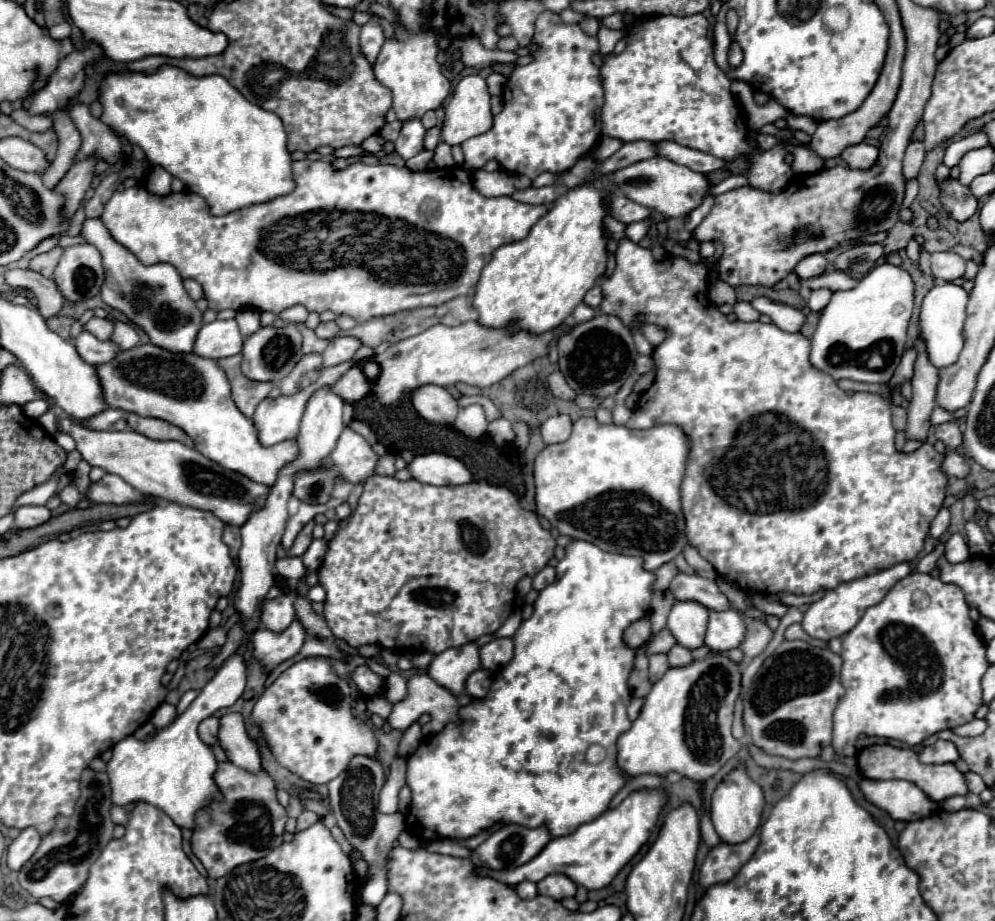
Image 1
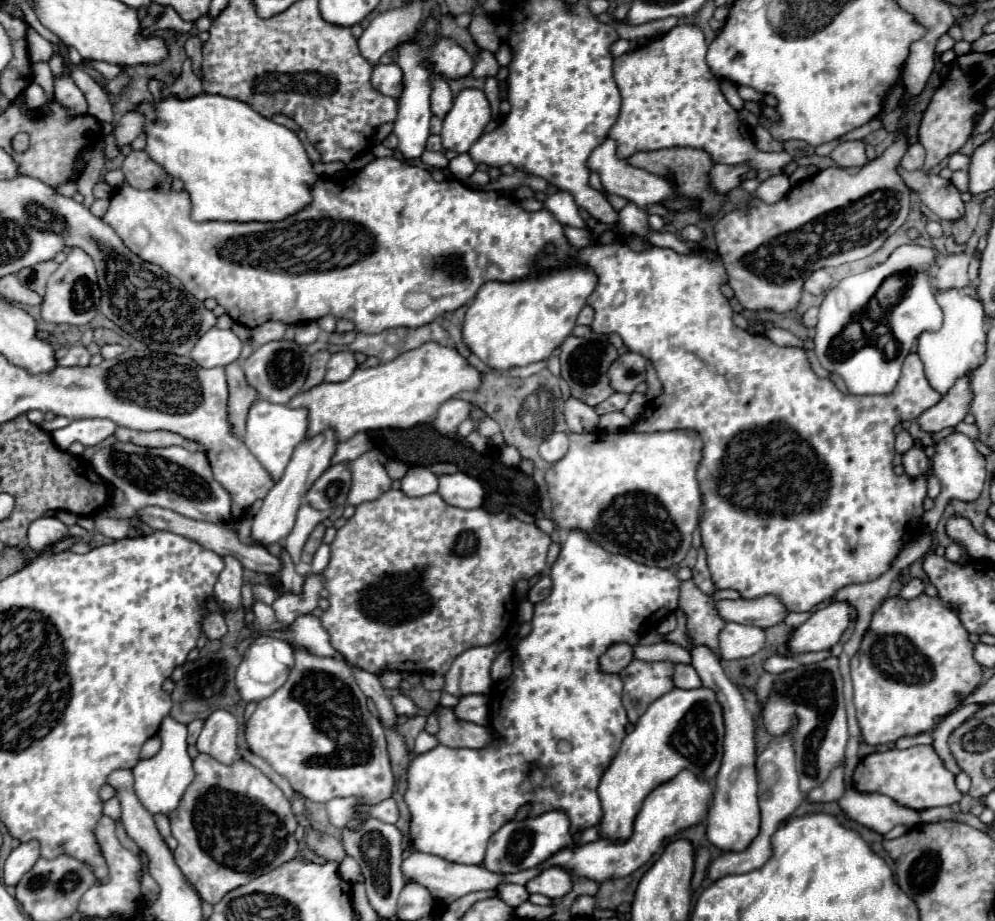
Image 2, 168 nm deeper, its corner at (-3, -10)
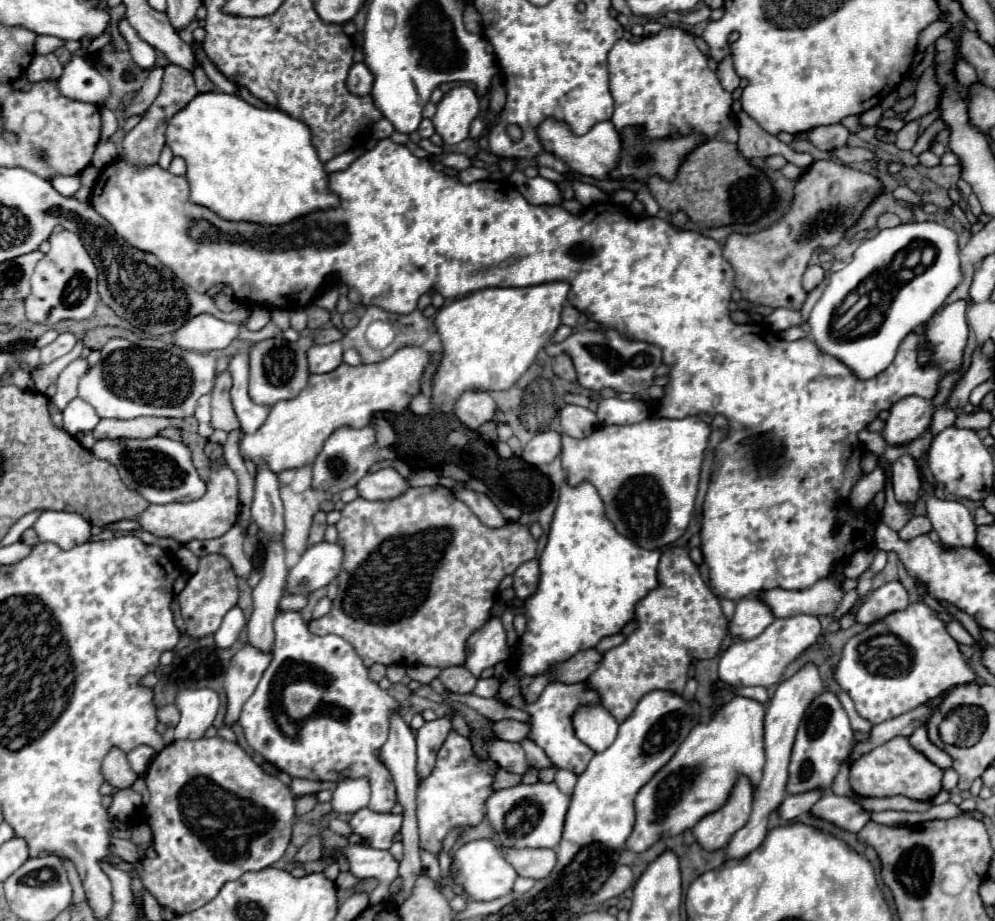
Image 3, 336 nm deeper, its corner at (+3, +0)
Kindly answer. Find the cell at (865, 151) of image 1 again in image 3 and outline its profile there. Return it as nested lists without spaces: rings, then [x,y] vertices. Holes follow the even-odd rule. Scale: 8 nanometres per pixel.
[[[841,123],[839,125],[821,125],[821,127],[815,127],[809,131],[809,141],[821,151],[831,151],[835,147],[847,145],[847,137],[849,137],[849,131]]]

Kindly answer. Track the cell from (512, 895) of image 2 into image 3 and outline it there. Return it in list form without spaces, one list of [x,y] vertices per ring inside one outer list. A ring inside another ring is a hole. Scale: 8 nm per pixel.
[[[475,839],[475,841],[461,845],[453,853],[449,871],[451,871],[455,885],[459,885],[463,889],[463,893],[469,897],[469,901],[493,901],[493,899],[505,897],[511,893],[511,887],[517,877],[513,865],[507,863],[503,853],[491,839]]]

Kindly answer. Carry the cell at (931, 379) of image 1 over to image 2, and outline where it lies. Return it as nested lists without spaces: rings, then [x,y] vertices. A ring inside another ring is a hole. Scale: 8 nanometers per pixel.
[[[915,439],[913,447],[907,453],[903,453],[903,465],[905,465],[905,473],[909,477],[917,477],[929,467],[929,459],[925,455],[925,445],[919,439]]]

